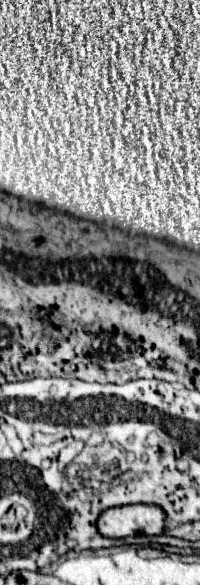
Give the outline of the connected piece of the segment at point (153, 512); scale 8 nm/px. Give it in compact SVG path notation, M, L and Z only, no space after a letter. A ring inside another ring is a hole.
M123 505L105 509L97 519L97 531L109 539L135 535L161 535L165 513L155 505Z

